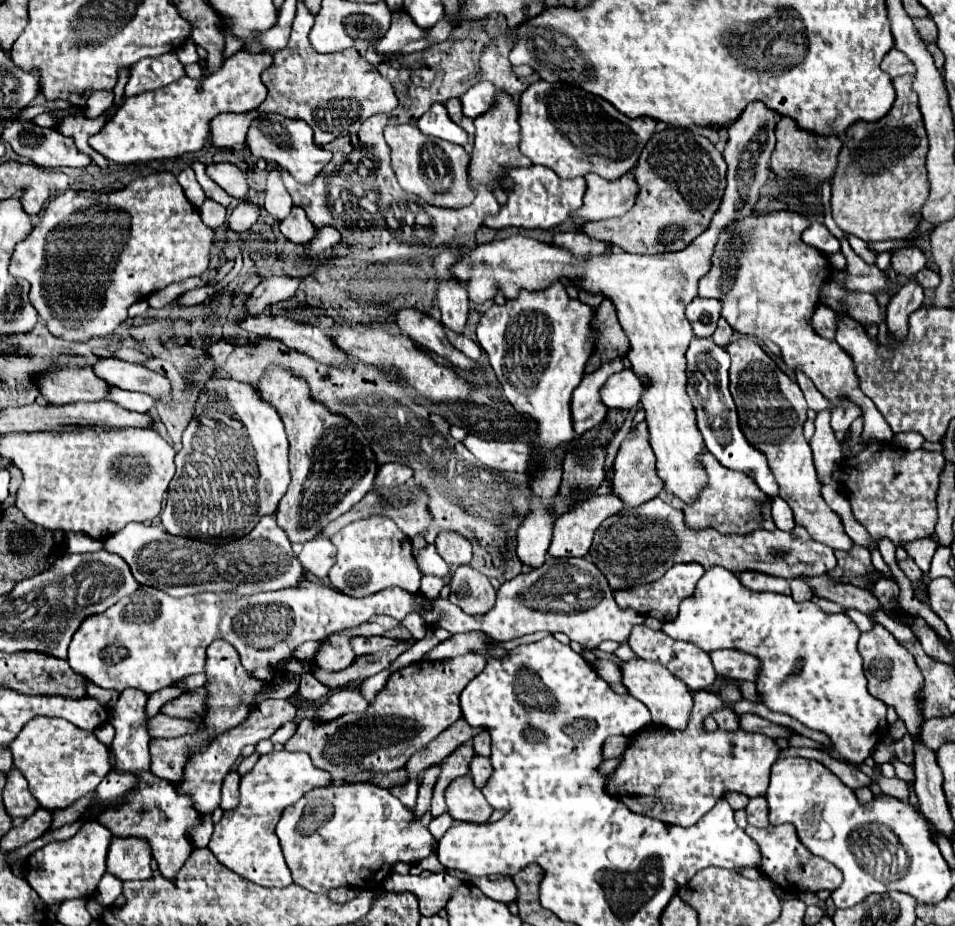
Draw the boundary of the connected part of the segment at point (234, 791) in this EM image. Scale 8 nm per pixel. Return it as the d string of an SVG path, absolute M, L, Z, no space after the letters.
M231 770L225 776L225 782L221 786L221 808L223 810L233 810L239 802L239 774L237 770Z

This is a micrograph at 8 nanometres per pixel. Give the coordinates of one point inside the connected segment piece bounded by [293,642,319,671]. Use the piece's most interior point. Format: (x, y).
(305, 652)

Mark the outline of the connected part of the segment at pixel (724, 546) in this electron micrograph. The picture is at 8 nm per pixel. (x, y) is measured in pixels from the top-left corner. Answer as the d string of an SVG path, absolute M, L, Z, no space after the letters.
M653 498L641 506L625 508L609 516L595 532L591 546L591 560L605 574L613 590L649 584L661 578L673 564L697 562L703 568L723 566L735 574L753 570L779 578L821 576L835 568L835 554L829 546L815 542L805 528L795 526L793 532L783 530L755 530L751 534L727 536L713 528L691 530L685 526L683 512Z

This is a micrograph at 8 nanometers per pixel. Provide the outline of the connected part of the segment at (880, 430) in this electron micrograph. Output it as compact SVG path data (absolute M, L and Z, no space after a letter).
M785 210L773 212L773 214L751 214L749 218L737 222L737 226L733 226L729 230L729 234L723 232L719 236L719 242L713 252L713 266L711 266L709 274L705 278L701 278L697 298L717 298L721 302L721 316L727 320L727 324L735 332L741 332L741 334L757 338L757 340L773 340L781 348L785 364L789 368L801 366L805 370L805 374L813 380L817 390L833 404L839 402L841 398L855 402L863 412L865 444L869 444L869 442L889 444L893 440L893 431L871 398L867 397L859 388L857 374L853 370L853 360L849 358L849 354L837 342L829 342L829 340L817 336L813 332L813 328L809 326L809 316L817 308L819 288L823 282L829 280L829 274L831 274L831 266L829 266L827 258L819 250L815 250L813 246L807 246L801 240L801 232L809 224L811 224L811 220L805 218L803 214L785 212Z

